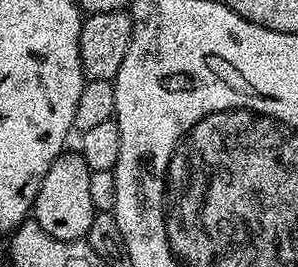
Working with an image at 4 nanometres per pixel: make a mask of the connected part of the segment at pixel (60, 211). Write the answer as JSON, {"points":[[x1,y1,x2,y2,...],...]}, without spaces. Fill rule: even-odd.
{"points":[[63,152,47,168,47,176,43,176,43,184,39,184,39,196,35,196,35,204,31,216,58,244,77,242,86,237,91,228,91,220,95,213,91,204,90,168,83,160,80,152]]}

